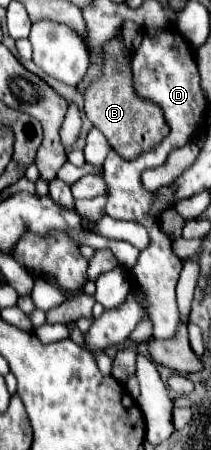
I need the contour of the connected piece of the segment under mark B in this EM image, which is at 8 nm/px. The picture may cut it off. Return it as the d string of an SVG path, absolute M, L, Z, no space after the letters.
M118 33L114 41L108 41L100 51L102 51L102 63L104 63L102 75L96 81L92 81L84 91L84 115L92 121L96 129L102 131L110 147L118 151L122 159L132 161L140 153L149 151L149 147L160 144L170 129L162 117L162 111L154 103L134 93L132 69L130 69L132 53L128 53L128 49L124 47L122 35Z

